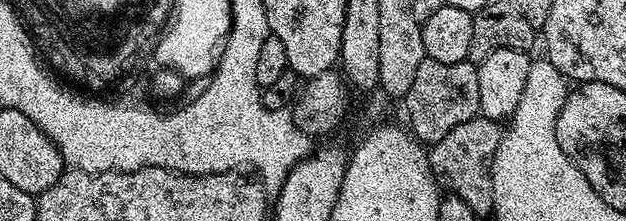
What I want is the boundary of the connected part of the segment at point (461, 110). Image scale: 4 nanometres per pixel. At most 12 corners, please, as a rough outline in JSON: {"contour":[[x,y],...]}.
{"contour":[[425,58],[402,104],[437,144],[481,115],[478,67]]}

